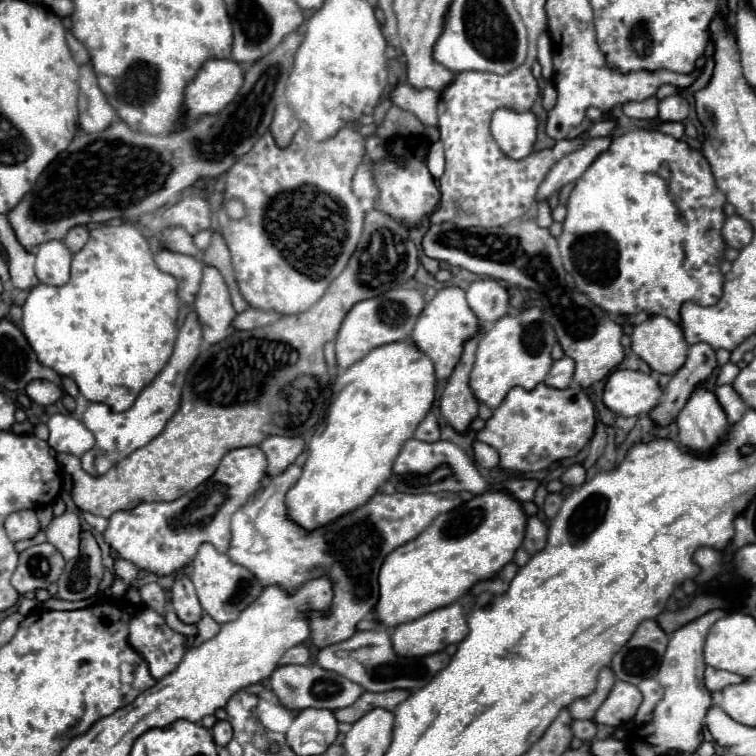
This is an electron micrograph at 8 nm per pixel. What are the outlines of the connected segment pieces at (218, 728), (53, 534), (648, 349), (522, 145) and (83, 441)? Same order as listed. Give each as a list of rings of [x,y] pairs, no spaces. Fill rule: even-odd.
[[[217,720],[215,726],[211,728],[211,734],[213,734],[213,740],[217,746],[227,746],[229,740],[233,738],[233,728],[227,720]]]
[[[69,492],[61,494],[65,502],[65,512],[61,516],[53,516],[51,524],[45,528],[47,542],[51,542],[57,550],[61,550],[65,560],[71,560],[79,554],[79,532],[81,520],[77,516],[77,506],[73,504]]]
[[[651,316],[633,328],[631,350],[643,358],[653,372],[675,374],[685,364],[689,344],[679,324],[665,316]]]
[[[505,108],[495,110],[491,134],[507,156],[521,160],[533,152],[537,138],[537,118],[533,112],[513,112]]]
[[[53,414],[47,422],[49,426],[49,446],[55,452],[69,452],[75,456],[83,456],[87,450],[95,446],[93,434],[71,414]]]

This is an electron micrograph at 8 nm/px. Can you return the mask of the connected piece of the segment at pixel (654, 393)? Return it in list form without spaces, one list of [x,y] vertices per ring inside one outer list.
[[[615,370],[607,378],[607,384],[603,388],[603,402],[609,410],[621,416],[639,416],[651,412],[661,396],[661,388],[657,380],[651,374],[643,374],[641,370]]]

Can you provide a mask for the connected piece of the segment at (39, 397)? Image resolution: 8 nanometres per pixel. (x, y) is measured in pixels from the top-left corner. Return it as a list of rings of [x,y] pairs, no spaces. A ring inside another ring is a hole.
[[[45,380],[31,382],[31,384],[27,386],[27,394],[29,394],[31,400],[35,400],[37,404],[43,404],[43,406],[57,402],[57,400],[63,396],[63,392],[61,392],[61,388],[59,388],[57,384],[45,382]]]

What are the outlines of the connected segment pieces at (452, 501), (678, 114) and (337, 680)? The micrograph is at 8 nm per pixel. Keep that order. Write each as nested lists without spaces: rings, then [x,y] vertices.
[[[289,466],[285,474],[267,476],[273,492],[263,502],[249,502],[231,518],[231,544],[229,558],[249,568],[261,586],[279,584],[287,592],[299,588],[311,576],[333,576],[335,598],[329,616],[311,614],[311,644],[325,648],[343,642],[355,634],[355,626],[365,618],[377,600],[379,584],[377,574],[383,556],[397,546],[421,534],[437,514],[457,508],[463,500],[459,494],[375,494],[365,506],[341,516],[329,526],[307,532],[287,518],[285,494],[299,480],[301,468]]]
[[[667,96],[659,102],[659,118],[665,122],[681,122],[689,116],[689,102],[681,96]]]
[[[305,664],[305,666],[277,666],[273,674],[269,676],[271,688],[279,702],[285,708],[291,710],[305,710],[305,708],[327,708],[327,710],[337,710],[351,706],[363,692],[363,688],[339,674],[333,674],[329,670],[323,670],[317,664]]]

